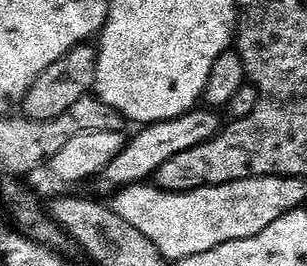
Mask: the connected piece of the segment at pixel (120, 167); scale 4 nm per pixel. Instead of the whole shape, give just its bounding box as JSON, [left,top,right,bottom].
[102,107,222,190]

